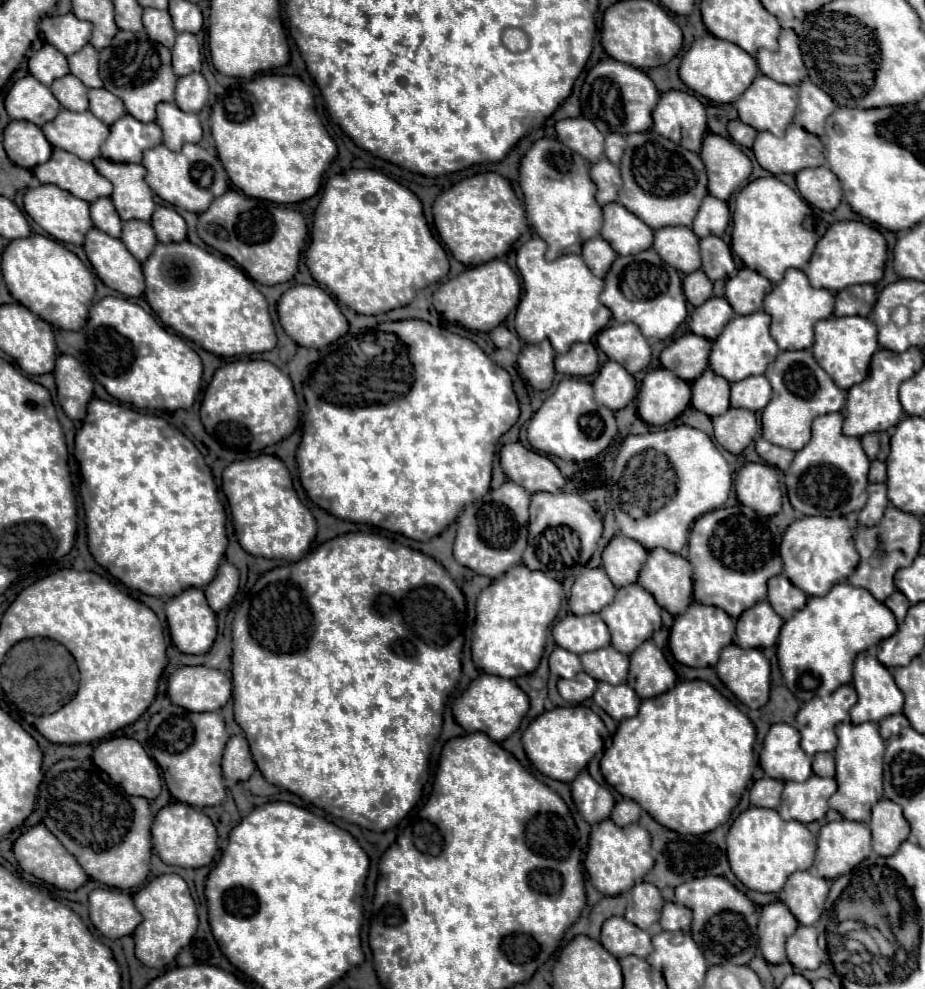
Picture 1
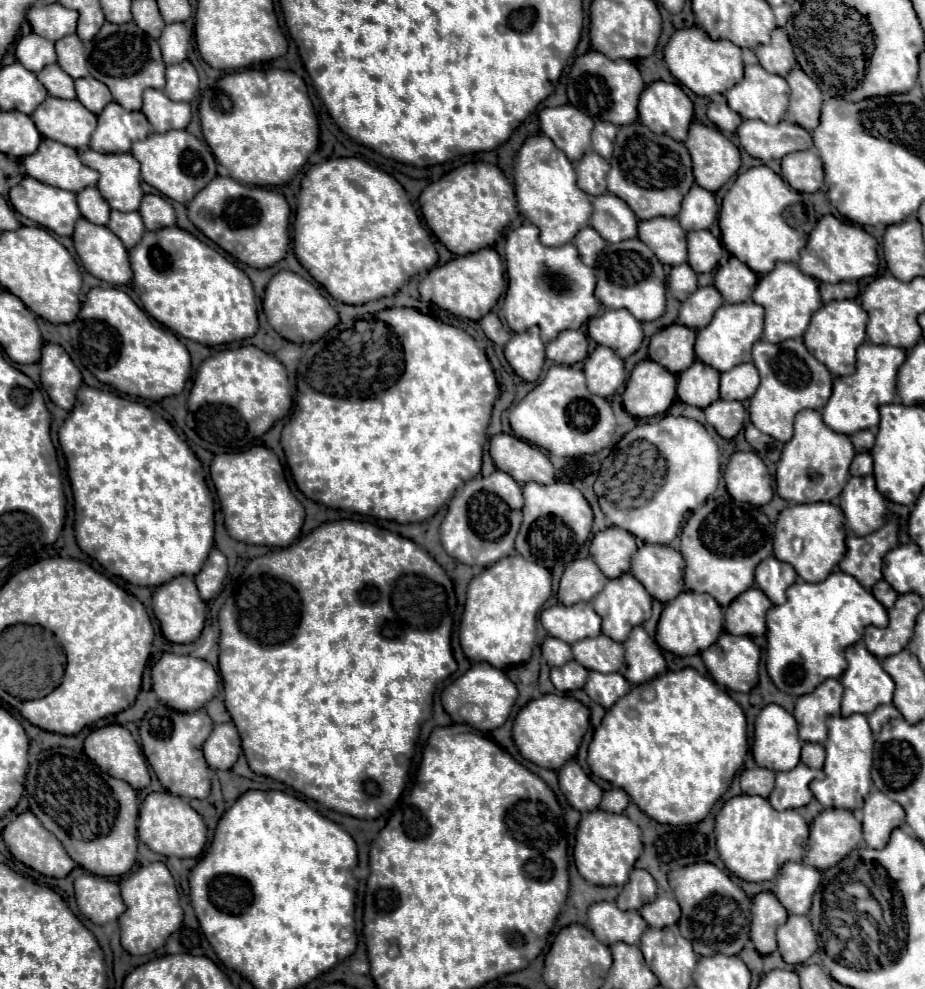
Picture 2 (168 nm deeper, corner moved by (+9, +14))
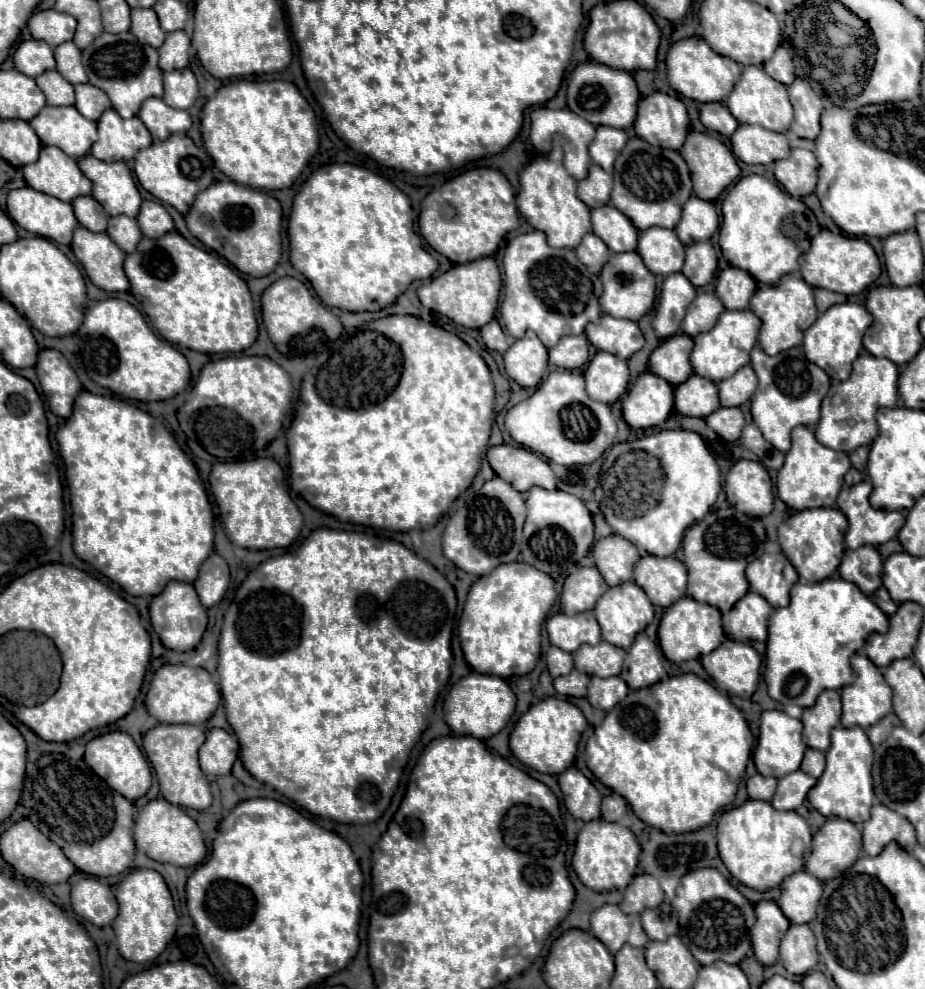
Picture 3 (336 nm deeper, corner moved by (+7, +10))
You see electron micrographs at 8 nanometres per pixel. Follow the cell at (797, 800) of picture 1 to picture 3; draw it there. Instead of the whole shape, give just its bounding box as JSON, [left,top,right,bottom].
[772,770,816,810]

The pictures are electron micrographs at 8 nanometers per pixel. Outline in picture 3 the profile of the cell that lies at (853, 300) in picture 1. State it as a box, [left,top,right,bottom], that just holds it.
[814,288,846,312]

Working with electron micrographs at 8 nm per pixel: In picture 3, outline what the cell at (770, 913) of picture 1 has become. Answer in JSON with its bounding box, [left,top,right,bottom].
[750,900,790,966]

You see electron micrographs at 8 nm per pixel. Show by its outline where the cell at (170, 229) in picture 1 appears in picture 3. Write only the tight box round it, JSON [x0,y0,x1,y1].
[138,202,174,238]

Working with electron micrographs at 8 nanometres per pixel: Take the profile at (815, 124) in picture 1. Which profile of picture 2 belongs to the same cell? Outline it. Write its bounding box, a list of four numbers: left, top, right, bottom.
[786,66,824,132]

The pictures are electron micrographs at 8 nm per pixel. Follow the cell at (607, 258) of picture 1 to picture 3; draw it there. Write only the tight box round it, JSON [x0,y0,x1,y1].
[574,232,610,274]

